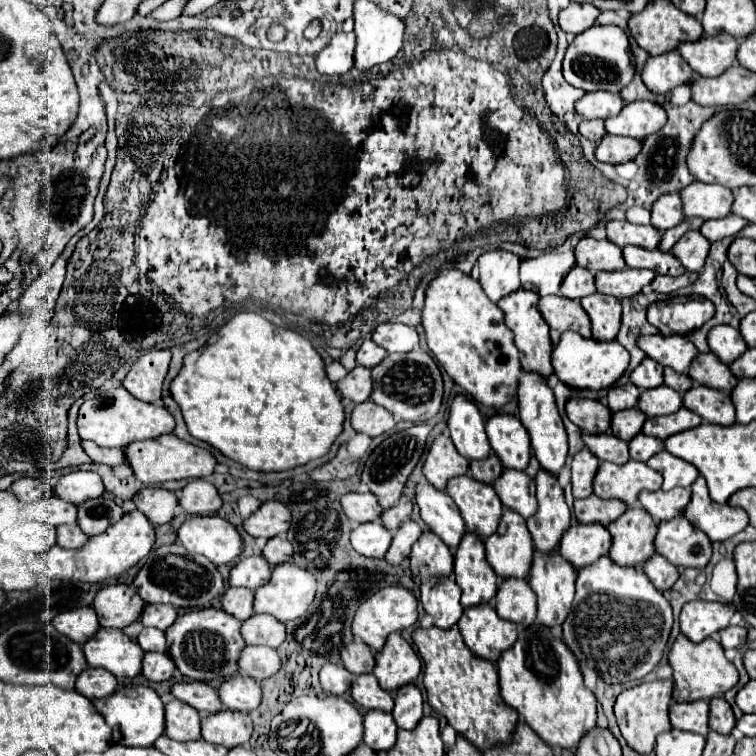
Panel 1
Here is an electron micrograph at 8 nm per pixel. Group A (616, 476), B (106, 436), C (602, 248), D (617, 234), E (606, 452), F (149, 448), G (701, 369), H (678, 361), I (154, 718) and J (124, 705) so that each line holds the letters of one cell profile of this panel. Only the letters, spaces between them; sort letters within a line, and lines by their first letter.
A
B
C
D
E
F
G
H
I J

